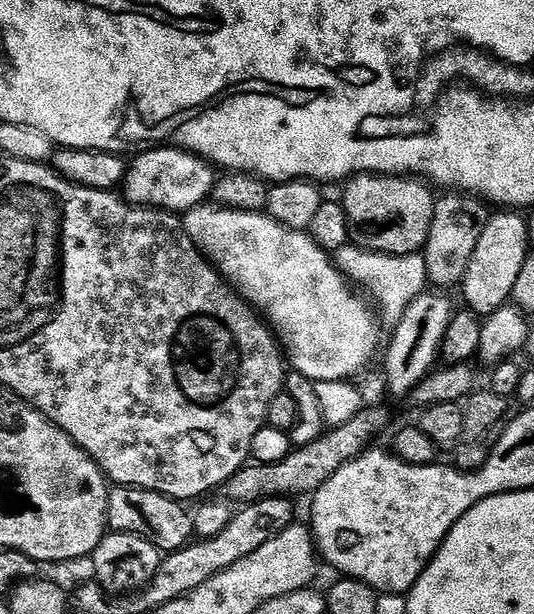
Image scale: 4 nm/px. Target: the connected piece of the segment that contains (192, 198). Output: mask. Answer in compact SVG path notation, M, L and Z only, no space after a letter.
M151 146L148 148L151 149L141 153L135 161L132 159L127 165L127 173L121 185L121 195L124 200L130 201L131 204L140 204L143 208L161 208L166 212L182 214L188 212L190 208L204 203L214 193L217 172L211 161L195 155L194 152L189 152L185 148L174 146Z

